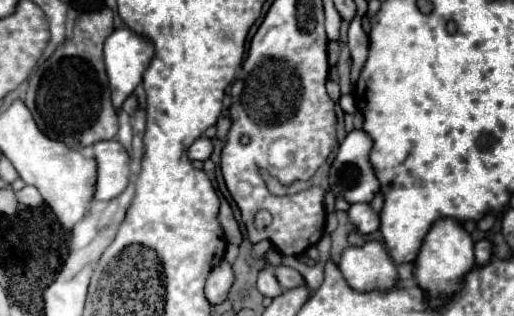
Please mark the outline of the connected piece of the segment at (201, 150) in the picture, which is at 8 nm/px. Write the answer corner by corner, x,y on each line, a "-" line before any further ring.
199,138
193,142
193,146
189,148
189,158
191,160
207,160
213,152
213,142
209,138

